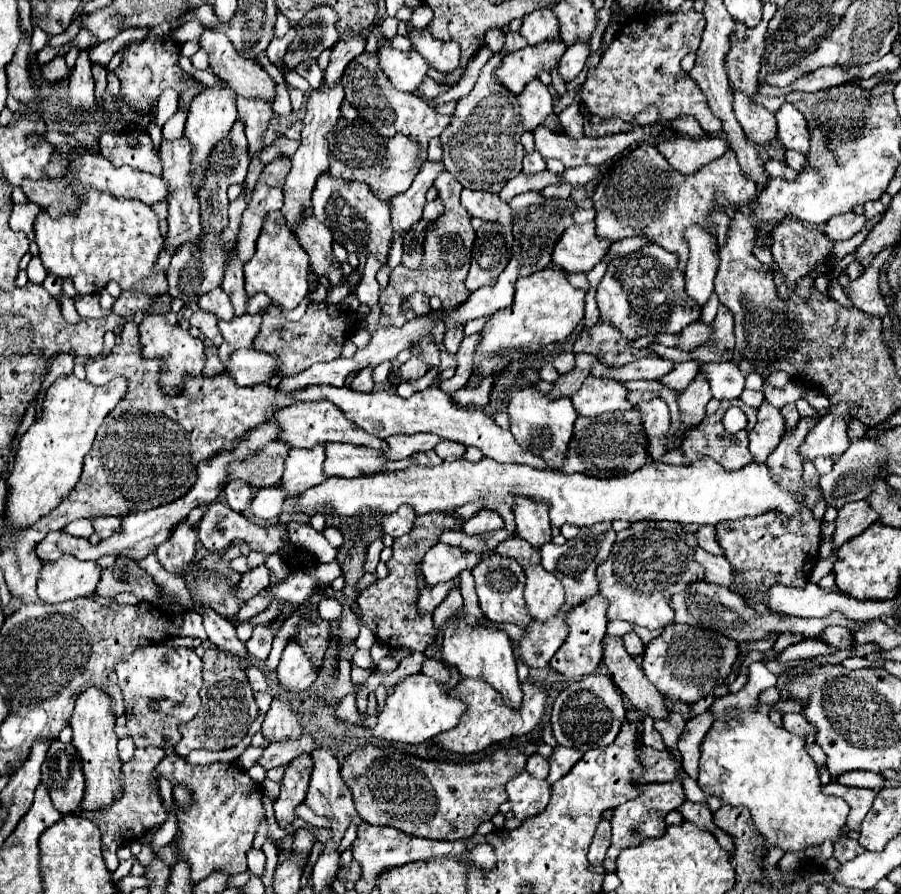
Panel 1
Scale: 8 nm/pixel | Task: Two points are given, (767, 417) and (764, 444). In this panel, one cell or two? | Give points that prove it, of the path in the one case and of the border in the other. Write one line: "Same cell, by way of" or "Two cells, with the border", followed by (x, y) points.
Same cell, by way of (775, 428)

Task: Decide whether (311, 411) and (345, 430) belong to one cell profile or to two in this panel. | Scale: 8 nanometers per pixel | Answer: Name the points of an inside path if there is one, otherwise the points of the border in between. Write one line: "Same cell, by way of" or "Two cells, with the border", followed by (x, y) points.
Same cell, by way of (328, 424)

